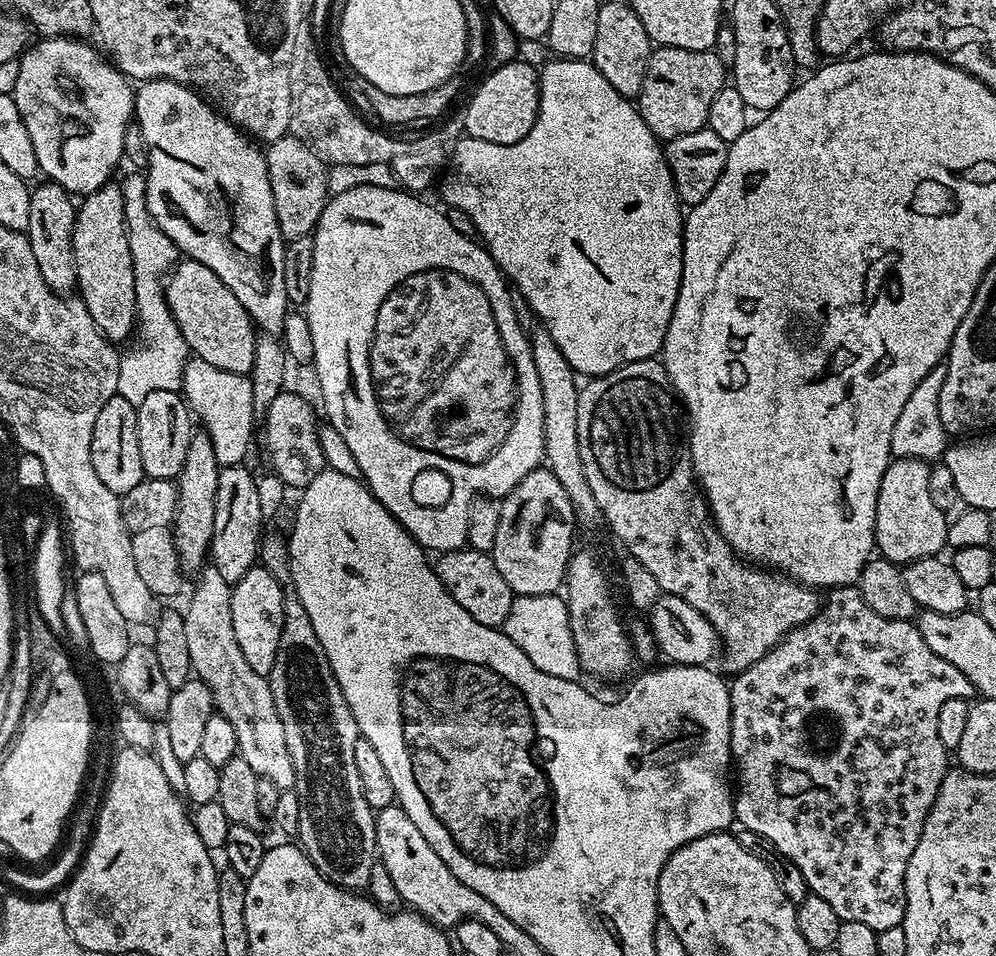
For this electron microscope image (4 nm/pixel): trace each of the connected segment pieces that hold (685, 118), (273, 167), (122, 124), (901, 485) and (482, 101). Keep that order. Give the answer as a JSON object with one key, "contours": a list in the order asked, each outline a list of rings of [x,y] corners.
{"contours":[[[[657,47],[648,59],[638,107],[646,126],[650,126],[656,139],[667,142],[682,138],[682,134],[694,134],[705,127],[714,97],[725,86],[726,68],[712,50],[703,52]]],[[[286,135],[269,143],[264,157],[268,173],[270,174],[270,190],[274,194],[274,214],[278,214],[278,230],[285,242],[312,236],[316,231],[316,223],[322,218],[322,210],[330,199],[328,191],[329,165],[324,163],[314,149],[303,144],[298,137]]],[[[49,36],[47,38],[37,39],[37,41],[36,45],[33,43],[31,47],[19,57],[18,82],[14,82],[14,90],[10,95],[14,98],[14,102],[18,106],[18,114],[22,114],[22,122],[26,122],[26,130],[30,133],[30,142],[34,142],[34,154],[38,154],[38,166],[40,167],[41,173],[43,173],[51,183],[62,186],[70,194],[75,194],[77,197],[83,198],[89,196],[91,192],[98,190],[104,184],[109,183],[109,181],[113,179],[112,171],[115,173],[117,169],[119,169],[120,162],[124,159],[126,134],[129,132],[130,125],[134,120],[136,93],[128,77],[112,63],[111,59],[105,58],[99,51],[96,53],[95,50],[88,45],[89,41],[87,39],[73,38],[71,36]]],[[[893,459],[886,474],[882,474],[882,482],[878,486],[878,506],[876,507],[876,548],[883,559],[891,564],[903,566],[912,564],[927,556],[934,556],[945,551],[948,543],[949,517],[944,517],[942,509],[936,505],[932,497],[932,472],[923,460]]],[[[523,58],[491,70],[493,72],[481,82],[464,112],[463,131],[482,142],[513,144],[526,138],[536,121],[540,105],[540,73],[537,65],[527,64]]]]}

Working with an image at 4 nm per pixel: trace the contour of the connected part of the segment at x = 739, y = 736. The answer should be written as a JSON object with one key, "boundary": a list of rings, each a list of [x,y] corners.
{"boundary":[[[856,586],[833,588],[827,596],[817,616],[793,628],[766,655],[758,658],[758,662],[751,664],[731,681],[728,690],[732,715],[730,746],[735,771],[740,771],[740,784],[738,780],[734,788],[735,823],[740,828],[754,830],[754,834],[766,838],[782,855],[790,858],[790,862],[802,870],[802,878],[806,878],[809,893],[818,898],[826,898],[841,921],[863,922],[878,933],[890,930],[890,926],[903,925],[906,866],[910,862],[910,854],[914,854],[914,846],[918,846],[918,838],[922,838],[922,826],[934,806],[942,778],[950,771],[949,749],[944,748],[942,738],[938,738],[938,710],[942,710],[950,698],[972,698],[977,695],[977,691],[970,678],[962,674],[962,670],[950,666],[946,658],[938,658],[938,654],[934,654],[934,650],[922,642],[922,634],[912,620],[891,620],[882,618],[882,614],[874,614],[874,610],[866,606]]]}

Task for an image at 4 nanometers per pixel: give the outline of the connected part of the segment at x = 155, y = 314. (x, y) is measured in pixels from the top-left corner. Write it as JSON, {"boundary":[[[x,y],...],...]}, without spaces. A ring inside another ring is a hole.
{"boundary":[[[124,176],[124,209],[126,210],[126,230],[130,242],[130,254],[134,262],[134,298],[136,299],[136,323],[134,341],[136,345],[120,357],[118,366],[118,386],[116,395],[126,398],[126,402],[141,404],[154,390],[180,392],[183,386],[183,370],[190,351],[178,328],[174,314],[167,304],[165,292],[166,277],[181,259],[182,253],[162,234],[146,206],[146,182],[144,176]]]}

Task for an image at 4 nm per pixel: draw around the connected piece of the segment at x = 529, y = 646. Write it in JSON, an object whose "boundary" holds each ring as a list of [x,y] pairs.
{"boundary":[[[563,595],[516,596],[502,630],[512,639],[514,646],[538,666],[538,670],[546,670],[546,674],[554,674],[554,678],[581,679],[582,669],[574,646],[574,634],[570,630],[568,601]]]}

